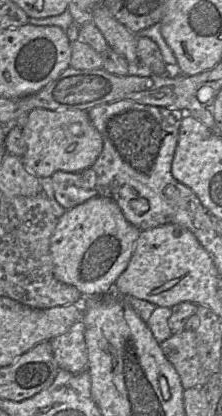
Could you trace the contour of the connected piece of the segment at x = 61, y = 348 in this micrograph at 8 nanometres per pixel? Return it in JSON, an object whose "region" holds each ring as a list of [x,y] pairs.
{"region":[[[82,317],[66,333],[52,338],[50,344],[59,369],[71,373],[88,371],[88,353]]]}

